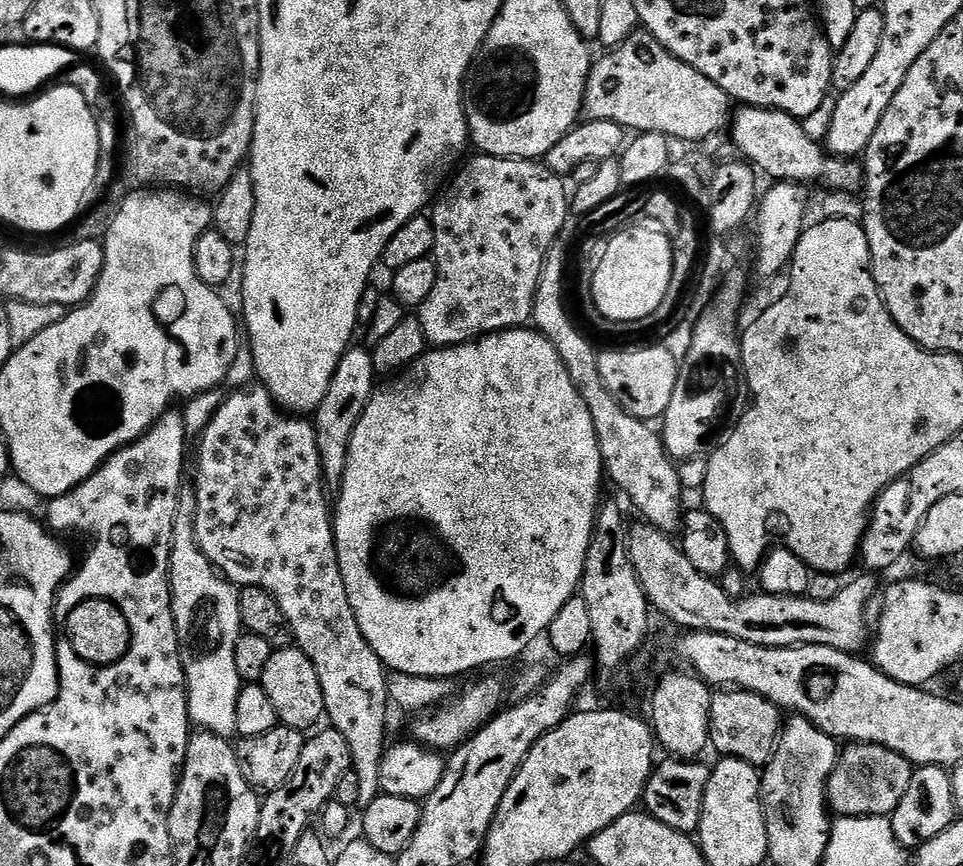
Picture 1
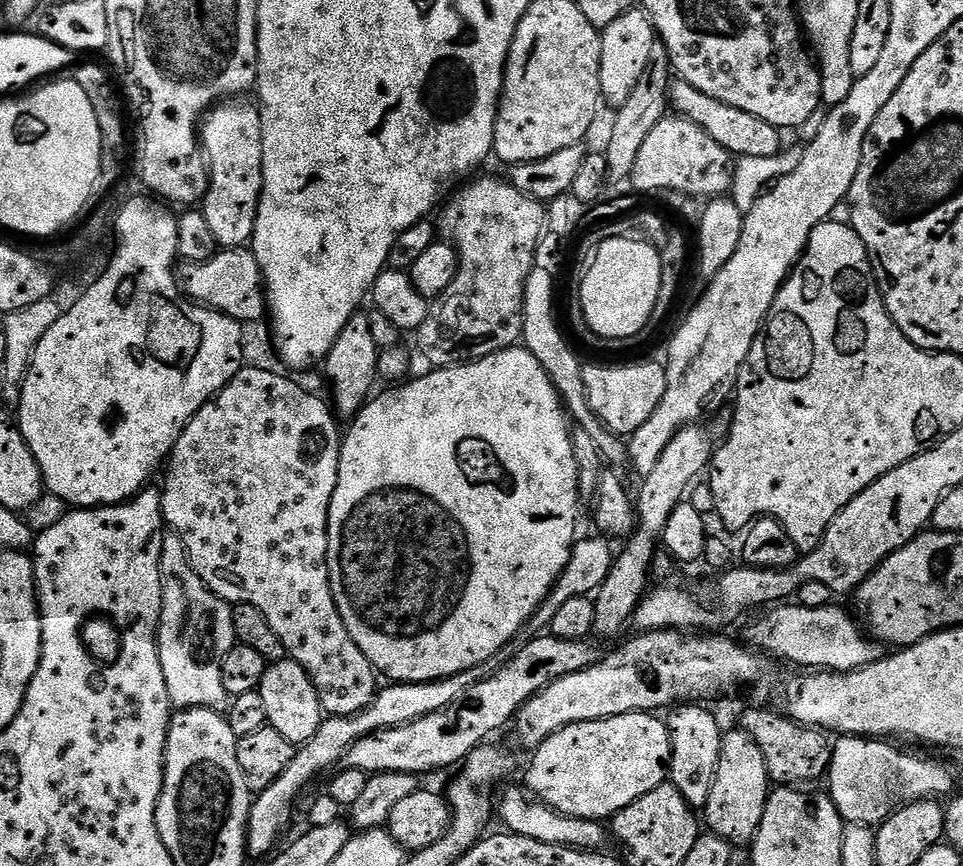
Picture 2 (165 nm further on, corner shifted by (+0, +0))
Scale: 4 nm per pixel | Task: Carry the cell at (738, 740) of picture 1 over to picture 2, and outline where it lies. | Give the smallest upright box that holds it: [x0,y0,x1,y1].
[738,708,832,786]

